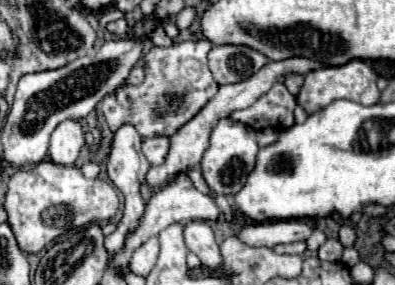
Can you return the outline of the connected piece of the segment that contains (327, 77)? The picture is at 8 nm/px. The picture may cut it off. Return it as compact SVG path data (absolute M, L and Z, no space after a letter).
M351 60L345 66L325 66L319 70L311 70L305 74L305 84L301 86L301 92L297 94L297 104L307 112L315 114L329 106L333 100L351 100L363 106L373 106L379 102L379 88L377 88L377 74L375 70L365 64L363 60Z

